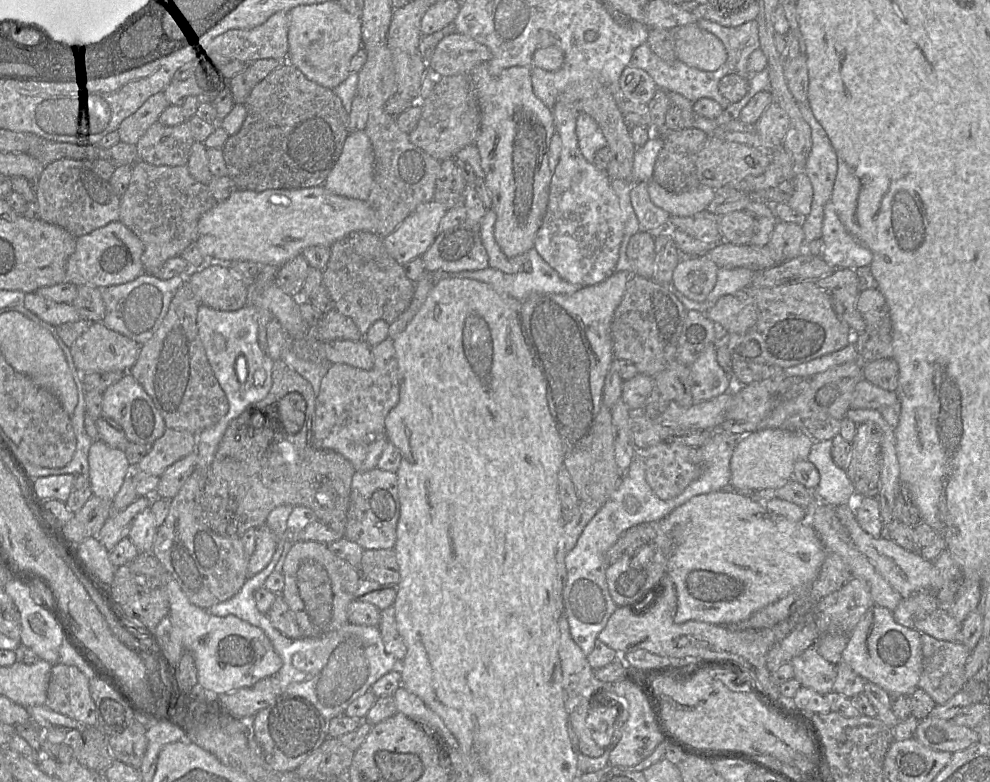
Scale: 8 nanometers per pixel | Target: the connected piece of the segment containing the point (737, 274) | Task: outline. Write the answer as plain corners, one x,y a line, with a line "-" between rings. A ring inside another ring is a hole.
744,267
719,268
715,286
708,295
707,301
714,304
724,295
743,293
757,273
755,270

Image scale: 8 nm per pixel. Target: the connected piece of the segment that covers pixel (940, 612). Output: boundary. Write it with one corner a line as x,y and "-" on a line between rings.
938,608
922,620
919,620
911,629
939,640
960,641
961,623
949,614
947,608

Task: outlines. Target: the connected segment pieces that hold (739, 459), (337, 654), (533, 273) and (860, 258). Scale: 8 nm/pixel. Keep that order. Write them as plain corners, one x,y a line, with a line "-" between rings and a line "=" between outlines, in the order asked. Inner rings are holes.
770,428
738,436
730,462
729,489
758,498
785,485
793,477
794,464
807,460
814,440
809,436
783,429
=
281,538
270,563
263,570
246,578
241,589
233,597
206,610
219,617
234,615
263,630
283,662
281,669
274,675
279,682
281,694
305,698
327,721
330,721
344,714
345,709
355,699
369,691
377,680
390,672
397,659
386,652
378,626
347,623
321,637
303,636
291,639
273,627
268,616
257,609
255,592
264,586
265,580
273,571
282,573
285,558
295,543
=
493,208
486,211
485,216
480,224
480,236
482,244
486,249
489,258
489,267
475,271
462,272
432,272
434,275
434,284
443,278
468,278
474,279
490,285
496,292
504,296
512,297
520,301
526,299
534,293
540,294
572,294
584,286
580,284
570,283
563,278
552,268
546,265
541,255
532,247
523,254
515,257
507,257
494,237
494,226
496,222
496,213
-
530,266
530,270
526,267
=
829,200
824,207
821,258
833,268
854,271
871,264
872,252
858,243
841,223
834,204

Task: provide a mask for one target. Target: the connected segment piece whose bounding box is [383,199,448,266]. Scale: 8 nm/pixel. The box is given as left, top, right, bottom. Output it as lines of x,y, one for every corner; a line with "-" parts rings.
434,199
418,206
395,231
383,238
388,253
402,266
422,257
435,241
447,210

